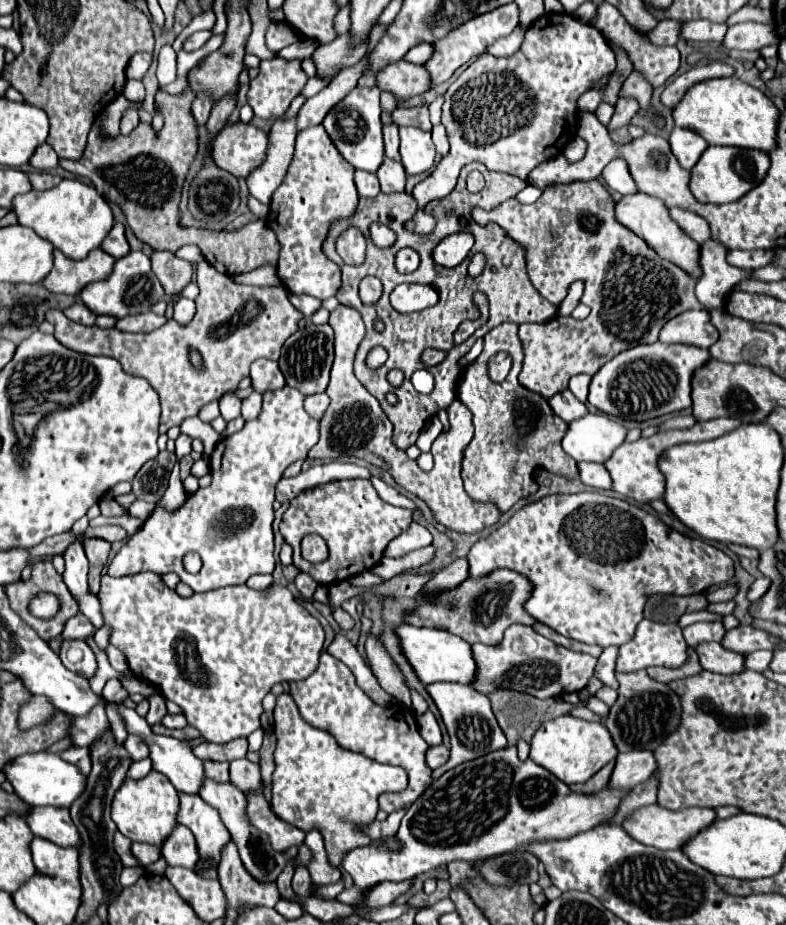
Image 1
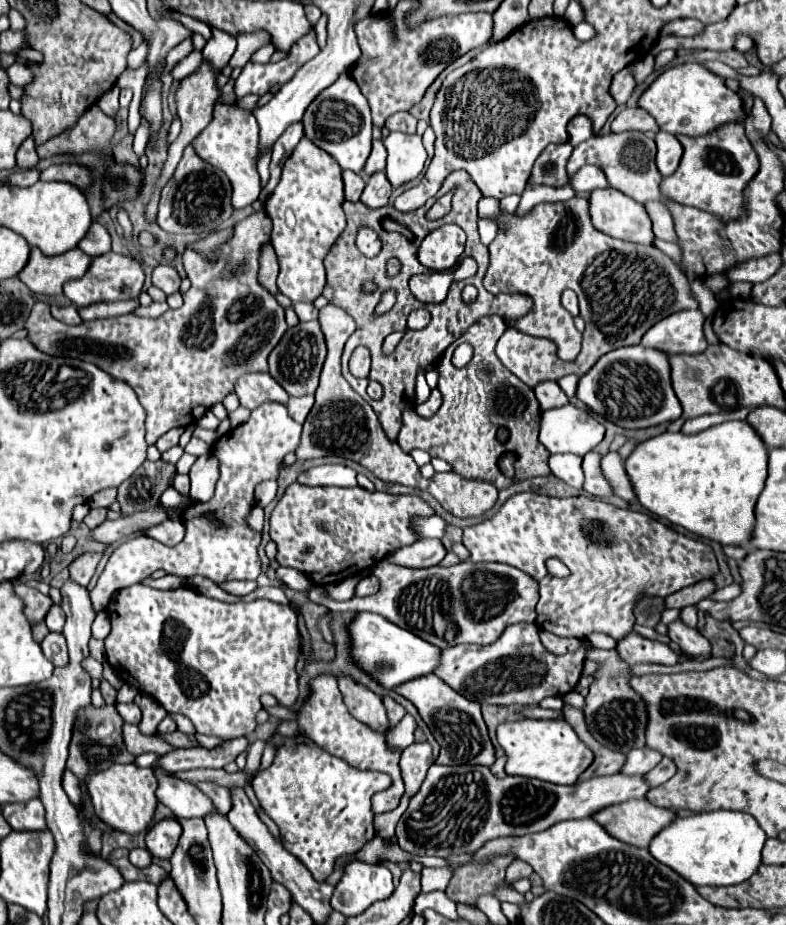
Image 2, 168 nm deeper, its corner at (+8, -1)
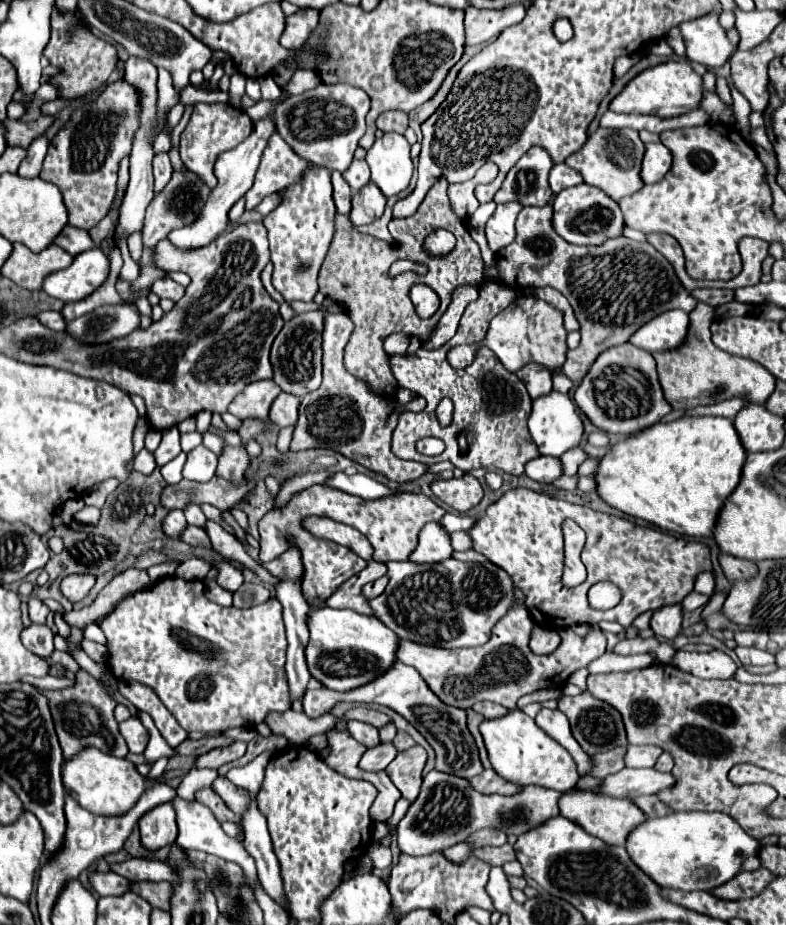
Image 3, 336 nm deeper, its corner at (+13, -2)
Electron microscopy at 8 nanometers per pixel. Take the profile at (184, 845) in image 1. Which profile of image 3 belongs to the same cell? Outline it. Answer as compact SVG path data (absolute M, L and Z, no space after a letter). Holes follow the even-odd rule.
M166 802L146 812L140 818L138 826L140 826L140 842L148 852L156 852L158 848L176 842L178 830L176 830L176 814L172 802Z

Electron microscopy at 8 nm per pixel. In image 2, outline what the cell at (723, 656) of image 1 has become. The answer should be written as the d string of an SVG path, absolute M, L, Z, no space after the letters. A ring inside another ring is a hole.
M681 619L669 623L669 639L675 641L687 655L691 657L707 657L711 655L711 643L693 627L685 625Z

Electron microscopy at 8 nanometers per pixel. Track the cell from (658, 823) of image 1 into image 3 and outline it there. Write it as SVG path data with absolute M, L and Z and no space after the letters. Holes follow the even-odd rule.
M570 790L562 796L562 816L582 826L588 834L604 840L612 846L624 846L634 826L640 826L646 820L646 814L632 802L632 800L618 800L618 798L598 798L598 794L582 792L582 790Z

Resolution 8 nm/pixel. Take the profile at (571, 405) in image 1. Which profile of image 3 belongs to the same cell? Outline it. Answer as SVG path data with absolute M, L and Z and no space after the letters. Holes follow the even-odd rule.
M534 364L522 366L522 370L518 370L516 376L524 382L532 398L540 398L552 392L552 372L546 370L544 366L534 366Z

